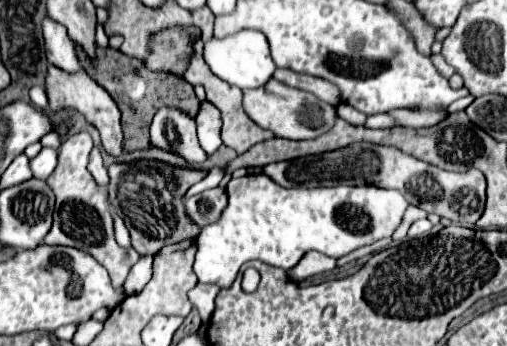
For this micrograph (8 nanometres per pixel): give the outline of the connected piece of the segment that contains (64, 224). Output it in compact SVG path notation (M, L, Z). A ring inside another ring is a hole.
M87 132L71 136L59 148L59 164L51 174L51 178L47 178L47 184L57 196L57 206L53 214L53 228L45 236L45 244L73 246L91 254L99 264L107 268L113 286L121 288L129 276L131 266L137 262L137 252L125 250L115 242L113 214L111 214L107 188L99 188L91 172L87 170L91 150L93 150L93 140Z

